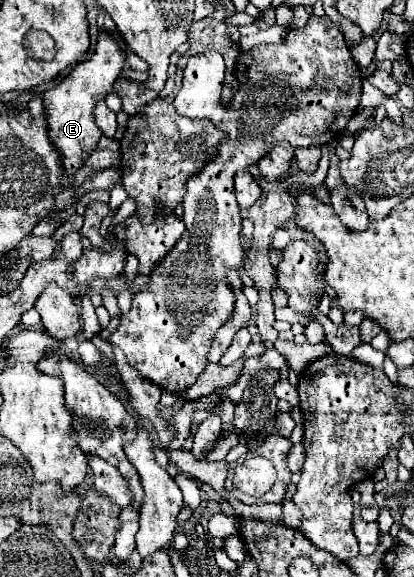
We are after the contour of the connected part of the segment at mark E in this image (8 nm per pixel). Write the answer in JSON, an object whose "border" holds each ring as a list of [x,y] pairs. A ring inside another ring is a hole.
{"border":[[[99,32],[93,58],[89,58],[89,62],[77,64],[63,82],[59,82],[53,90],[43,92],[49,140],[59,150],[63,172],[69,178],[75,176],[75,172],[85,166],[85,160],[97,148],[101,130],[97,130],[97,124],[93,122],[93,108],[97,106],[99,100],[105,100],[105,96],[113,92],[113,84],[121,76],[123,64],[125,64],[125,54],[123,50],[119,50],[119,42],[113,38],[113,34]]]}

